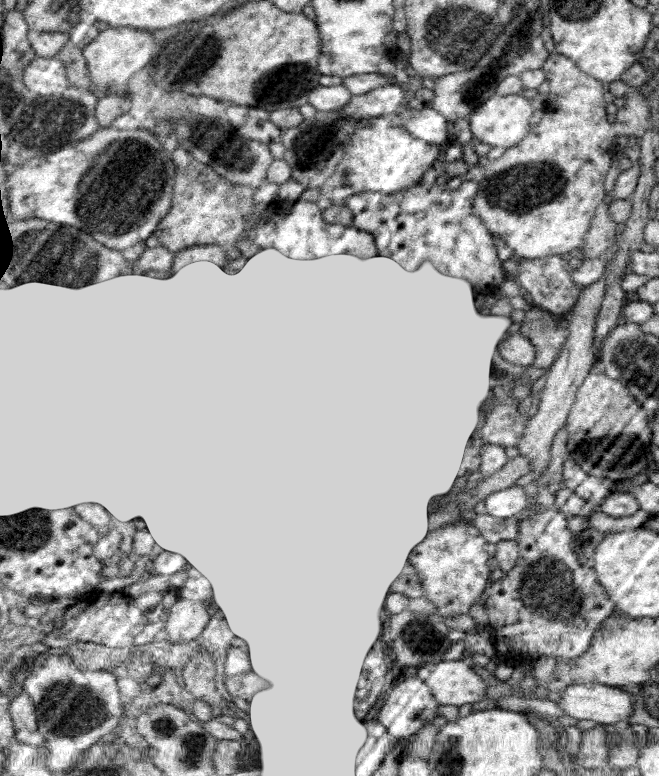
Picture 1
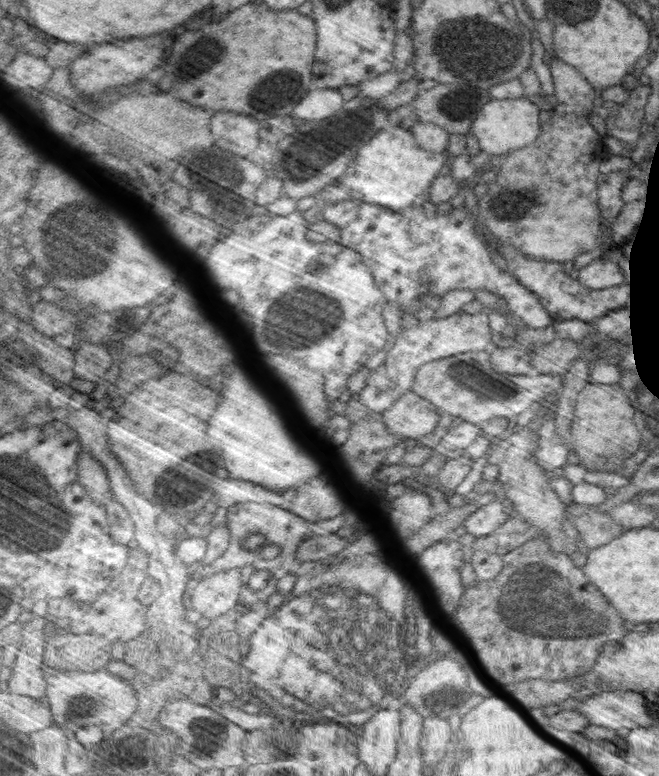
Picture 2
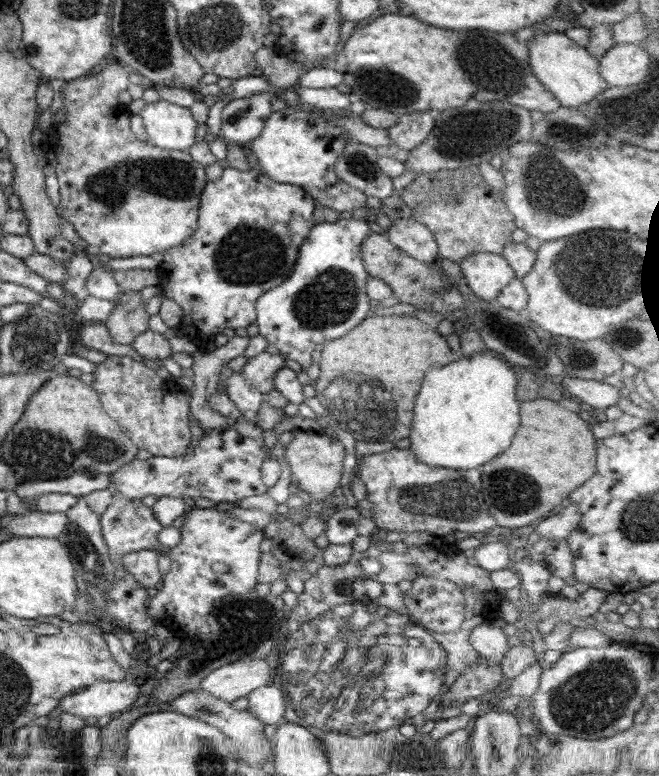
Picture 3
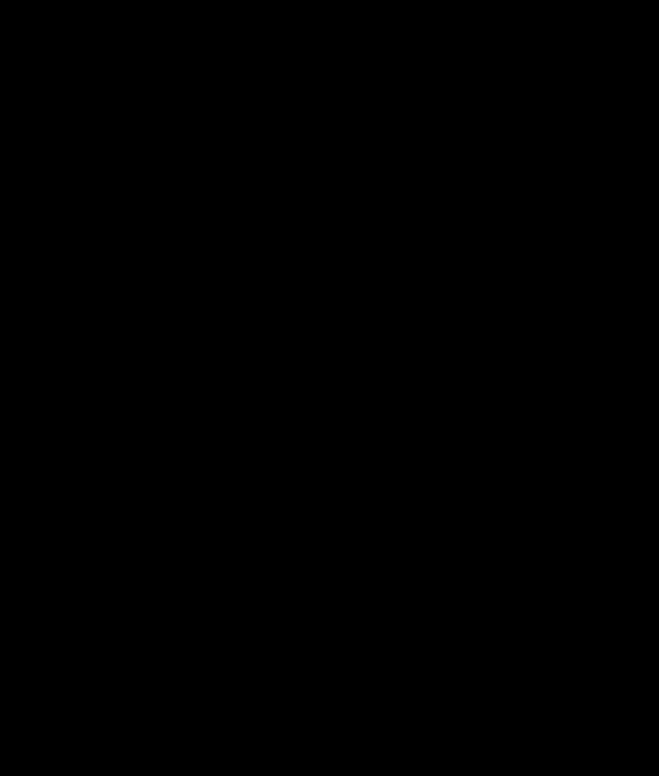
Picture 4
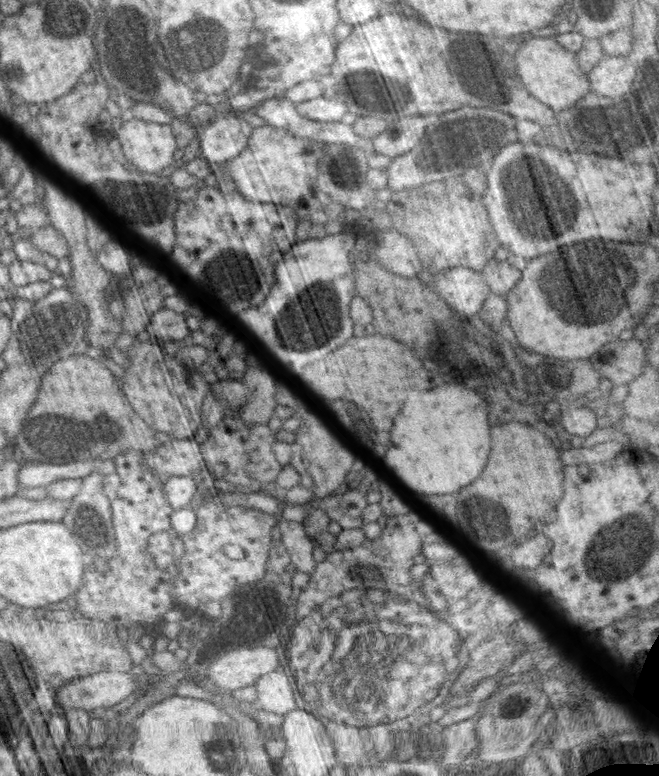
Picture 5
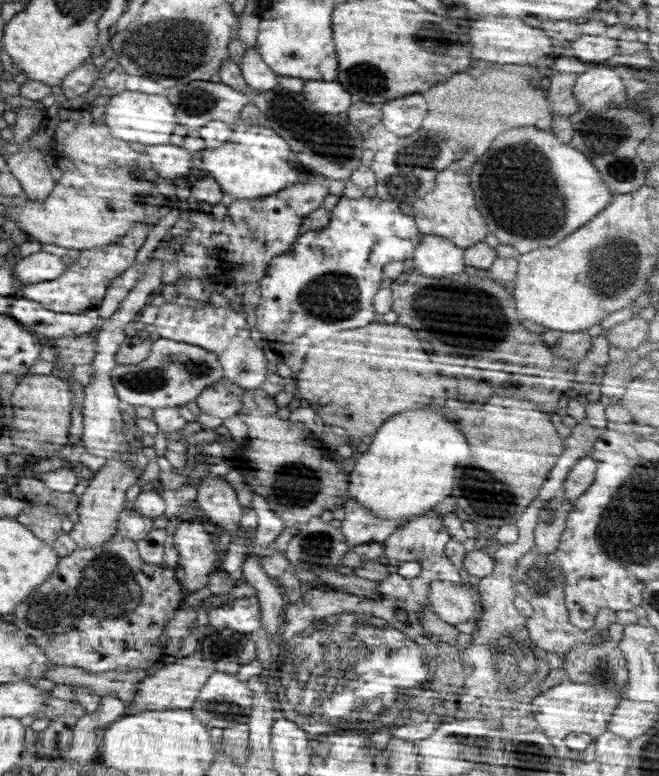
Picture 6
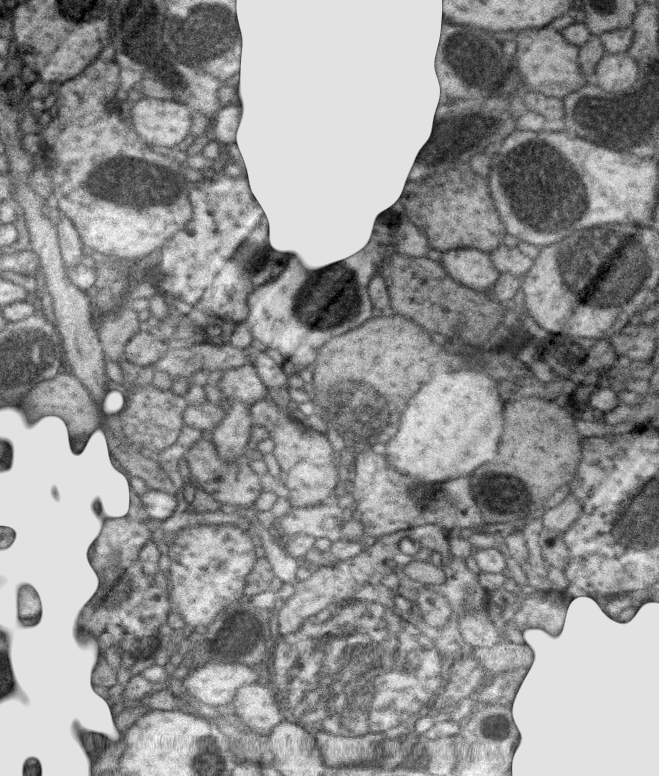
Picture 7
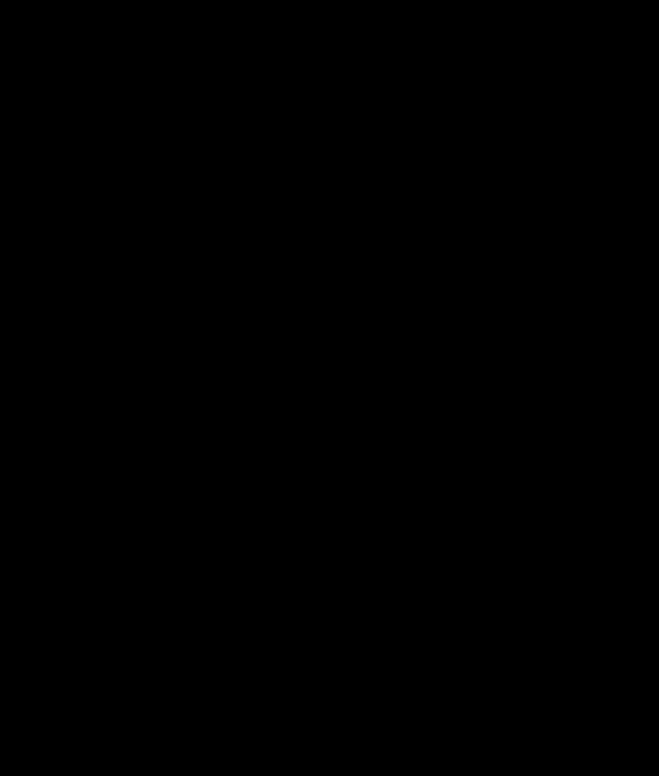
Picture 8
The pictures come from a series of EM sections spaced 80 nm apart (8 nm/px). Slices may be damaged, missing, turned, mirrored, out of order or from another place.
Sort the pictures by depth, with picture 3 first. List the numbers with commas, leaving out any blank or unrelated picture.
3, 5, 7, 1, 2, 6

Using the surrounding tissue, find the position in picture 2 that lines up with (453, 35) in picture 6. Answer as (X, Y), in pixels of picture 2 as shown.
(189, 48)

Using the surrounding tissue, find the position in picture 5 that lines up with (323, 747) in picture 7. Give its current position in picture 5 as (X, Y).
(332, 736)

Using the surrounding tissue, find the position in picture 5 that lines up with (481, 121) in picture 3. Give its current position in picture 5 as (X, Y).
(474, 129)

